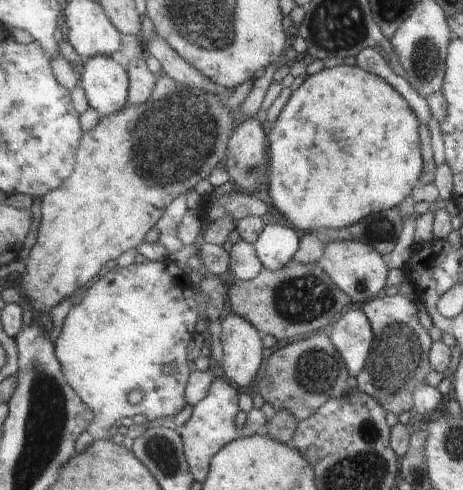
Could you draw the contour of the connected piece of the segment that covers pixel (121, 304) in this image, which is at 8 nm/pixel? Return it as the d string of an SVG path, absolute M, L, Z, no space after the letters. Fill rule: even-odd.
M164 258L160 261L146 260L143 264L133 263L128 267L123 267L120 272L109 272L101 278L101 282L97 280L97 284L87 292L85 300L73 307L73 310L68 314L62 335L56 342L56 353L60 358L64 371L68 381L78 390L79 394L85 399L85 402L94 410L96 419L92 422L92 425L84 432L83 436L78 441L77 452L85 452L91 444L97 442L97 438L109 438L109 434L113 434L113 426L117 426L117 422L121 422L123 418L133 418L133 416L139 416L143 414L148 420L155 420L157 418L169 416L175 416L186 405L187 398L185 398L188 378L191 376L189 371L189 362L187 360L187 344L193 340L193 334L198 331L198 321L202 316L197 312L198 306L193 299L195 292L192 290L193 284L191 283L190 275L185 273L179 266L168 258ZM175 362L176 370L172 374L166 374L163 371L163 366ZM137 390L142 390L145 394L143 402L133 406L133 398L129 398L129 394L137 394Z

